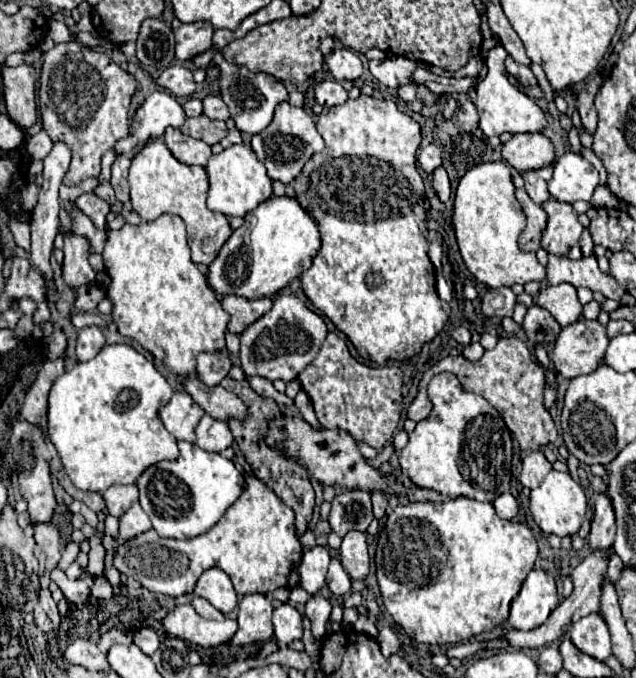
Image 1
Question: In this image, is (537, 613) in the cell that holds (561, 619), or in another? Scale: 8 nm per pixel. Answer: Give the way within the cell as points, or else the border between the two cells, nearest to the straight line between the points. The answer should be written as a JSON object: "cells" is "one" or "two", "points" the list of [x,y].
{"cells":"two","points":[[508,628],[523,631],[539,628],[542,624],[544,624],[544,622],[546,622],[546,620],[551,616],[551,613],[561,603]]}

